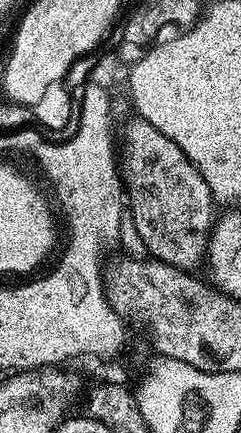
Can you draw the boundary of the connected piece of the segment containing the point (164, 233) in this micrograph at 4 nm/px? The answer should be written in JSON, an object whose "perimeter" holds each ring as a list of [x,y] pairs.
{"perimeter":[[[145,118],[133,119],[124,130],[124,143],[118,146],[118,169],[126,191],[130,226],[132,222],[141,244],[155,261],[178,270],[195,271],[195,266],[205,261],[208,235],[214,225],[210,188],[202,172],[170,136],[162,136]]]}

